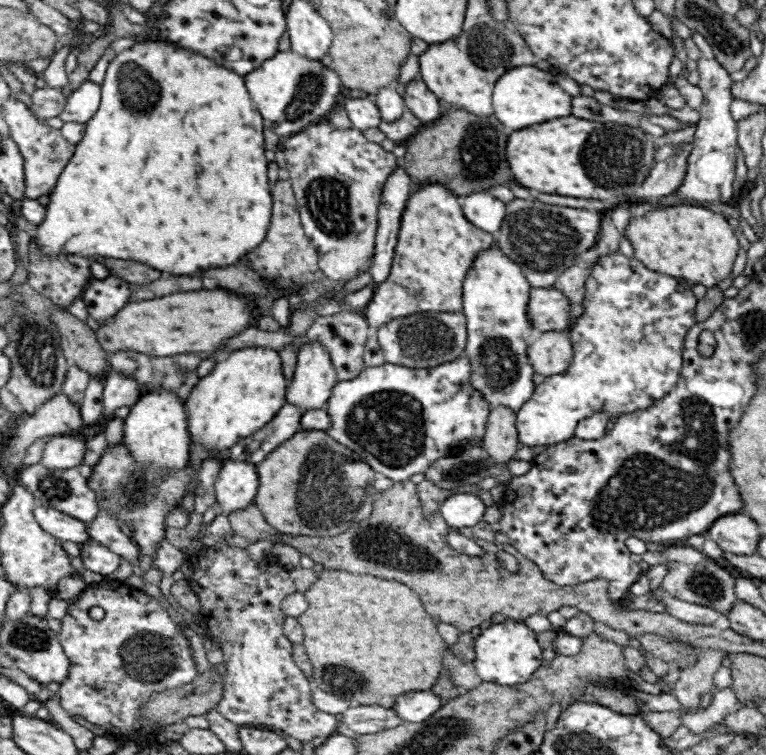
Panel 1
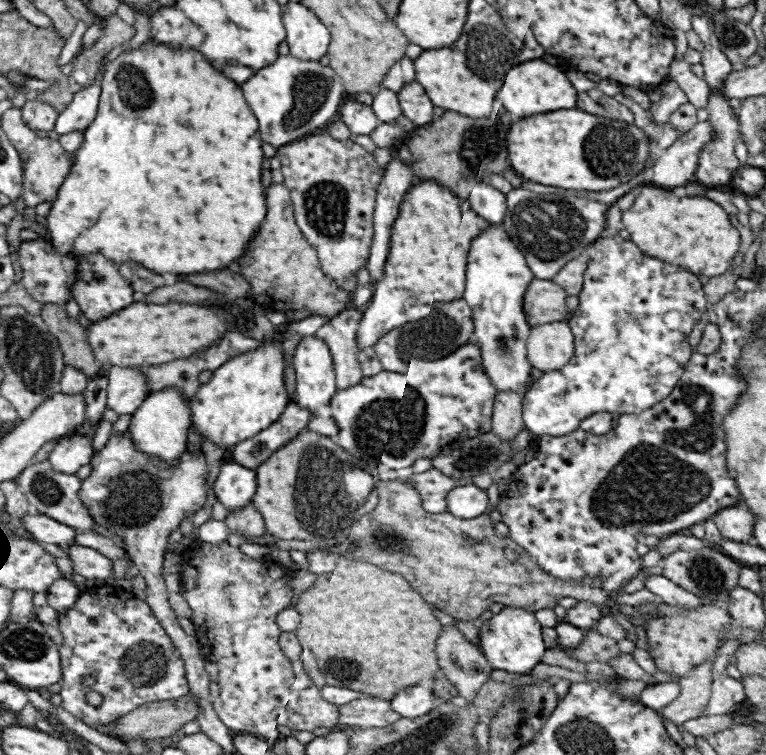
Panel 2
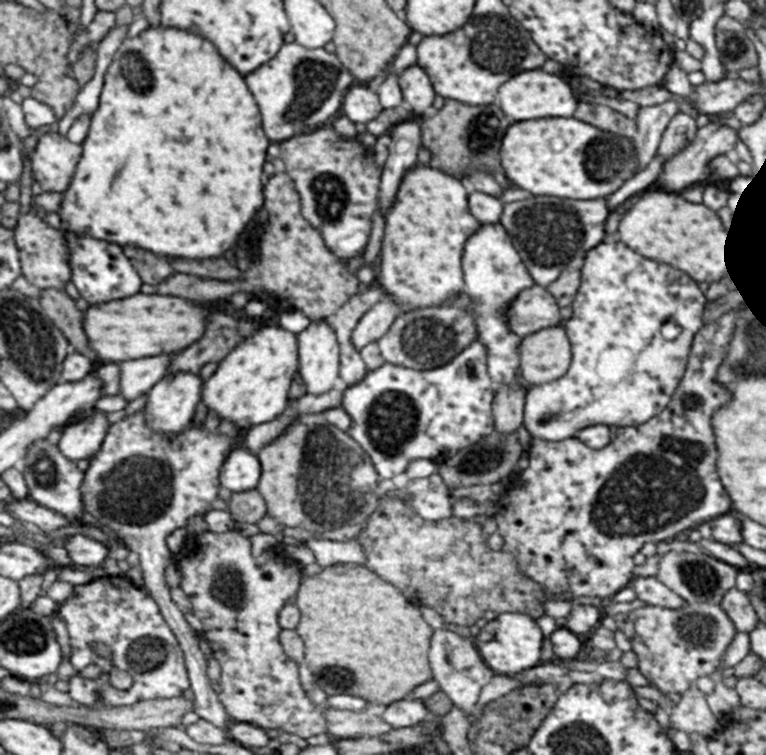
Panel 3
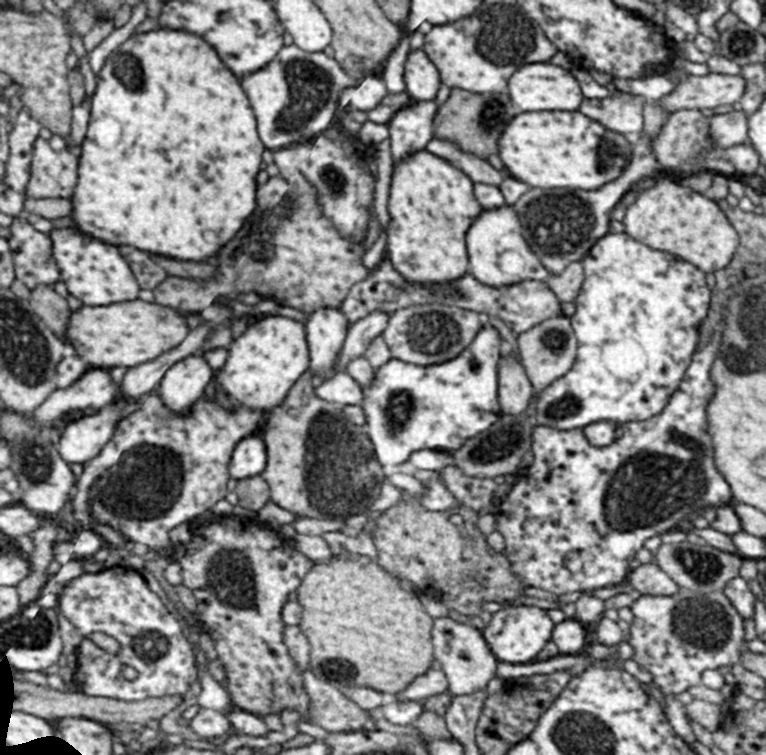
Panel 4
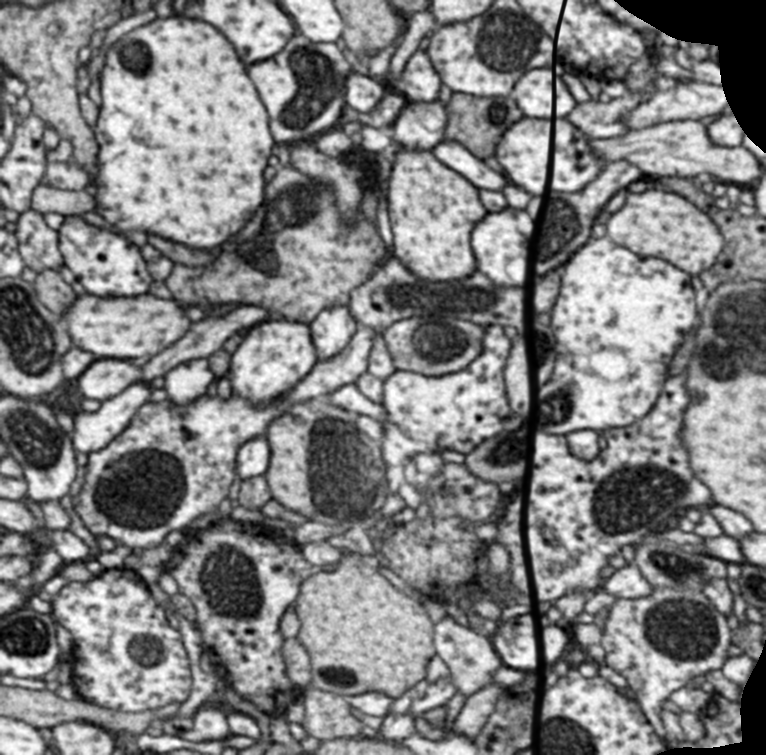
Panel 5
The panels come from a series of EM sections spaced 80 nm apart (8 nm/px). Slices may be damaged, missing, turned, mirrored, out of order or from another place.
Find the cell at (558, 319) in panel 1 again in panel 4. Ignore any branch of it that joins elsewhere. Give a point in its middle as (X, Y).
(522, 307)

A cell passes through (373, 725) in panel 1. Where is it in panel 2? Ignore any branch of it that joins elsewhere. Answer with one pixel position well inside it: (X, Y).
(367, 713)

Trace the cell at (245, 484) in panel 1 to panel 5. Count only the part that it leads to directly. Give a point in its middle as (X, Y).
(252, 459)

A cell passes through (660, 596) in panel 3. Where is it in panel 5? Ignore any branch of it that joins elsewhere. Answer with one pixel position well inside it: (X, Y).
(625, 582)

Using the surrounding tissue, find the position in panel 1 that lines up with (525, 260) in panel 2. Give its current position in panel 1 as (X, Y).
(522, 268)

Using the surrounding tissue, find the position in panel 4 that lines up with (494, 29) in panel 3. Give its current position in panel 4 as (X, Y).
(499, 22)

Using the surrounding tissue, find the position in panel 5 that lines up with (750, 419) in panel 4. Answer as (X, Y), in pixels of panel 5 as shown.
(737, 426)

